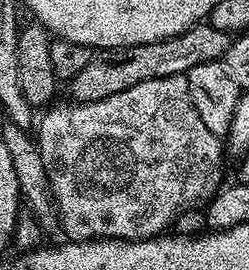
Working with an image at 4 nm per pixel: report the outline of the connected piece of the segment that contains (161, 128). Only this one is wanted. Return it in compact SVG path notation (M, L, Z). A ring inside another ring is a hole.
M177 74L176 76L164 76L163 78L157 78L156 80L144 80L144 84L136 84L133 88L127 88L125 92L116 92L116 96L108 96L104 100L96 100L95 102L75 102L71 101L70 106L58 106L59 104L54 104L45 111L46 114L41 115L40 121L37 123L36 131L36 141L39 148L40 156L43 157L44 162L44 172L47 173L48 184L50 185L51 196L54 199L54 205L57 207L57 221L60 226L66 229L65 237L70 240L75 240L77 242L87 242L89 238L123 238L129 242L135 242L138 238L152 238L161 235L163 231L174 222L174 217L177 216L181 210L186 210L189 206L194 206L199 202L199 204L205 204L218 193L220 187L223 185L224 179L222 179L222 146L224 150L224 142L219 135L208 132L208 128L204 128L204 120L200 120L200 112L196 112L196 108L192 104L192 96L188 92L188 80L185 74Z

